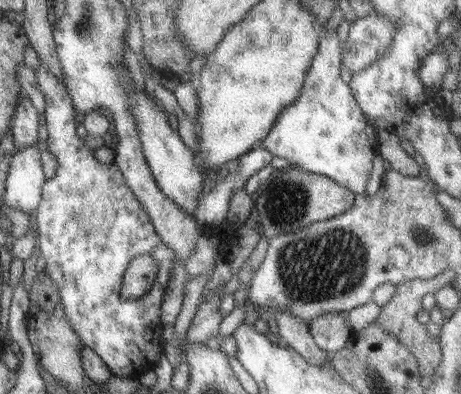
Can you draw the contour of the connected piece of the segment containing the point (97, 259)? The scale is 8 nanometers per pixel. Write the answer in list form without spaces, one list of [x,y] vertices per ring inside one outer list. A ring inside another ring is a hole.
[[[41,62],[34,72],[46,102],[42,116],[49,132],[47,150],[55,156],[58,164],[55,177],[46,179],[43,183],[41,202],[37,206],[37,232],[41,259],[45,262],[47,275],[57,286],[64,314],[84,346],[91,348],[103,360],[112,375],[137,378],[153,369],[155,362],[163,353],[165,342],[162,339],[163,326],[159,316],[171,278],[171,268],[178,258],[175,257],[175,251],[167,246],[155,231],[141,201],[125,183],[119,166],[115,163],[101,163],[95,157],[94,150],[87,147],[75,119],[76,110],[65,84],[61,83],[51,73],[51,69],[47,69]],[[143,254],[149,254],[155,259],[157,278],[153,282],[153,287],[144,296],[137,299],[123,299],[120,296],[123,273],[127,271],[133,257]]]

